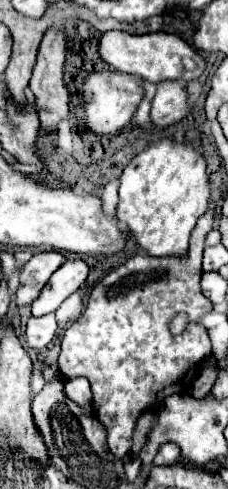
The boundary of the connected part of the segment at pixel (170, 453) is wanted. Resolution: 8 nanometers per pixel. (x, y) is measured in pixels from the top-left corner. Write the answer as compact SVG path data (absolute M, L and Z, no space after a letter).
M167 442L167 444L161 446L161 450L159 450L159 454L155 456L153 464L155 464L155 466L171 466L171 464L175 464L177 458L179 458L179 448L177 448L177 444Z

